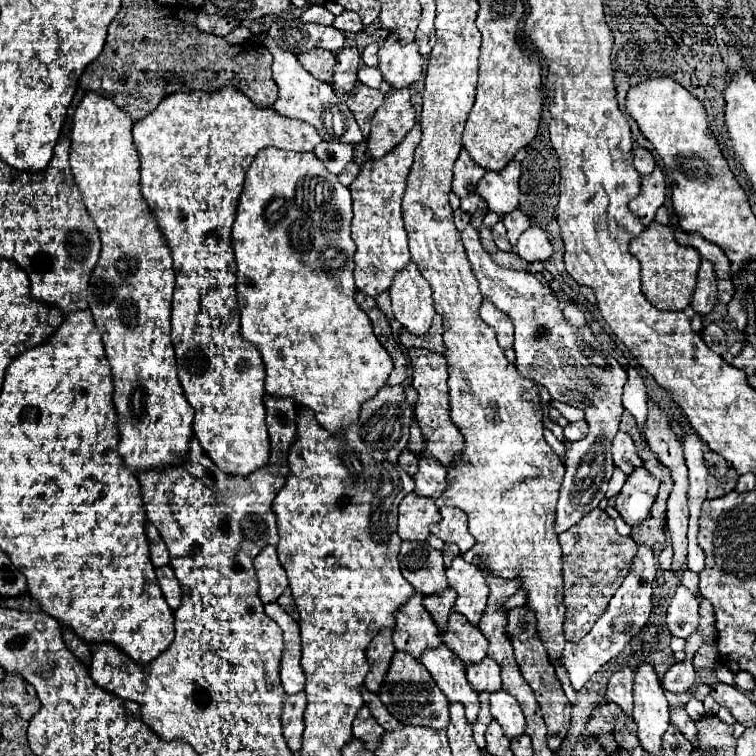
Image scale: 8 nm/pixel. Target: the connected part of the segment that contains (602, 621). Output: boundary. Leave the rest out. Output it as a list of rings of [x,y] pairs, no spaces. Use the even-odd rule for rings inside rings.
[[[639,545],[639,551],[631,563],[631,571],[625,577],[625,581],[621,583],[621,587],[617,589],[617,593],[613,595],[613,599],[609,601],[607,611],[599,617],[599,621],[593,625],[593,629],[579,643],[567,643],[561,663],[565,665],[567,673],[569,673],[573,689],[579,691],[589,681],[589,677],[595,671],[599,671],[601,665],[605,665],[609,659],[619,655],[621,649],[631,641],[631,637],[635,637],[643,629],[643,625],[647,623],[647,619],[651,615],[651,607],[653,607],[651,591],[653,591],[653,583],[657,577],[657,569],[659,569],[659,563],[657,563],[655,551],[651,547]]]

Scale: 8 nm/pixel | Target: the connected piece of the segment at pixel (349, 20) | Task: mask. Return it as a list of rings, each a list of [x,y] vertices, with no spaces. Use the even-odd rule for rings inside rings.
[[[343,11],[341,15],[335,17],[333,27],[339,29],[339,31],[343,31],[343,33],[345,33],[345,31],[349,31],[349,33],[359,33],[359,31],[363,29],[363,23],[361,23],[361,19],[359,19],[357,13],[353,13],[353,11]]]

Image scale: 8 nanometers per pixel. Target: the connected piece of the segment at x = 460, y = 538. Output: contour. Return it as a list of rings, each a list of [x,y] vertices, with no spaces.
[[[441,507],[439,513],[443,519],[441,523],[431,525],[431,533],[443,539],[445,543],[455,543],[461,553],[469,551],[475,545],[475,539],[467,529],[467,515],[455,507]]]

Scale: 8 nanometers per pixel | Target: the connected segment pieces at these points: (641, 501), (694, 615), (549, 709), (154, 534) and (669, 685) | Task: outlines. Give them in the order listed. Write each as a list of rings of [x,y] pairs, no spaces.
[[[637,467],[627,477],[615,501],[615,509],[619,511],[619,515],[627,525],[635,527],[647,517],[647,513],[651,511],[651,505],[655,503],[659,483],[661,481],[653,477],[645,467]]]
[[[681,585],[677,587],[667,609],[667,627],[675,637],[683,639],[687,639],[699,627],[699,601],[689,589]]]
[[[521,605],[521,607],[513,607],[509,611],[509,623],[507,623],[507,633],[513,641],[513,649],[515,649],[515,661],[525,677],[525,681],[531,685],[533,693],[535,693],[535,699],[537,703],[541,705],[541,713],[543,713],[543,719],[545,719],[545,725],[547,725],[547,739],[549,739],[549,749],[555,753],[567,731],[569,731],[569,723],[571,723],[571,705],[563,693],[563,687],[555,675],[555,669],[547,657],[547,651],[545,651],[545,645],[539,641],[539,635],[537,635],[537,625],[535,625],[535,613],[531,613],[531,609],[527,609],[527,605]]]
[[[147,523],[145,525],[145,533],[147,533],[147,539],[149,539],[149,551],[151,551],[151,561],[155,567],[161,567],[161,565],[167,565],[169,563],[169,553],[167,553],[167,547],[159,535],[159,531]]]
[[[691,661],[671,665],[661,677],[661,685],[665,691],[687,691],[695,681],[695,669]]]

